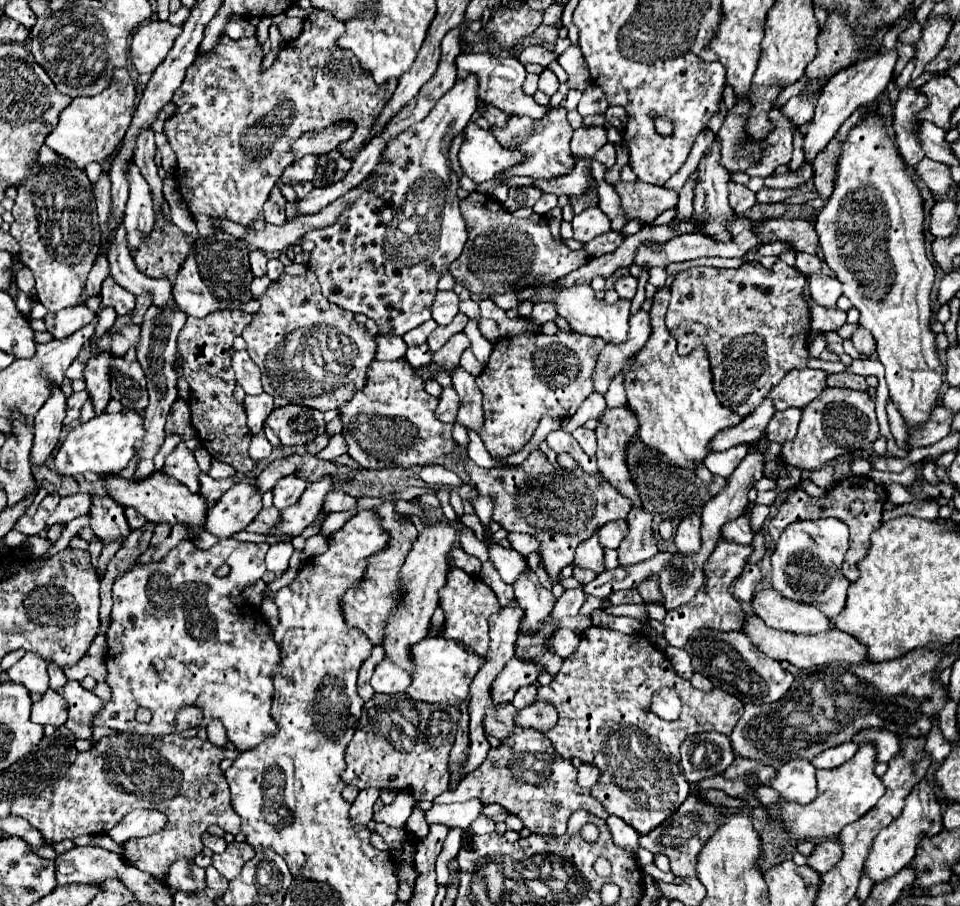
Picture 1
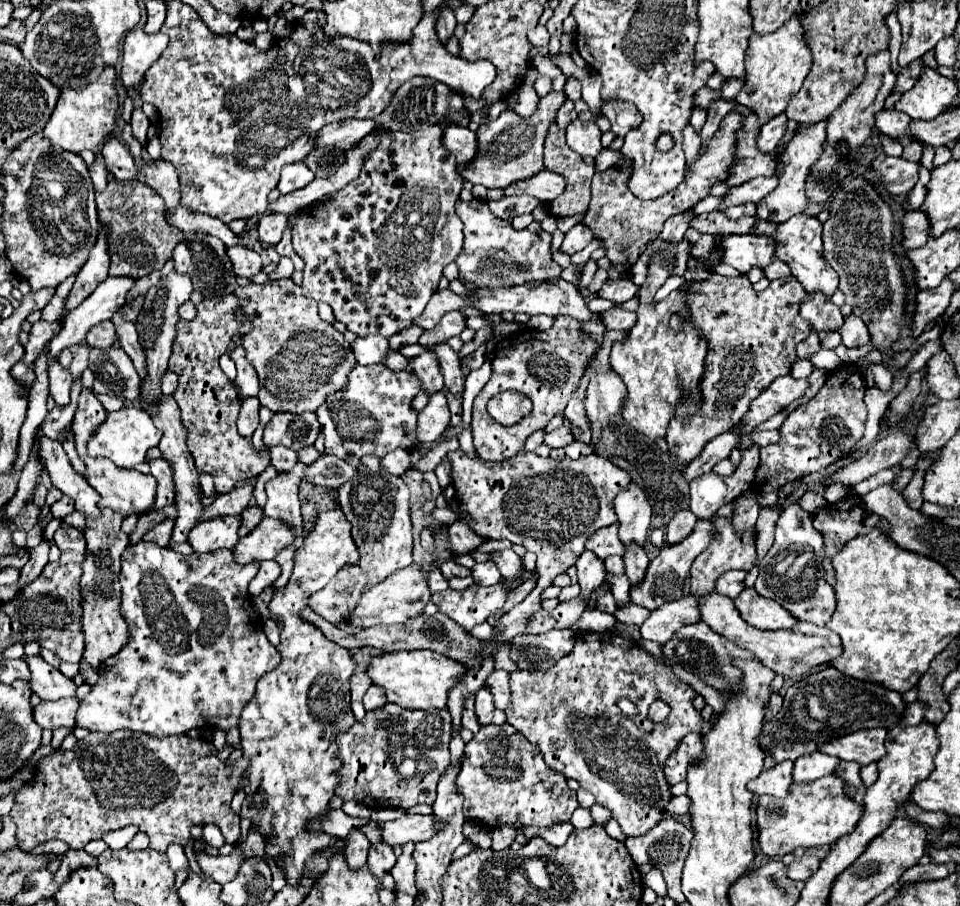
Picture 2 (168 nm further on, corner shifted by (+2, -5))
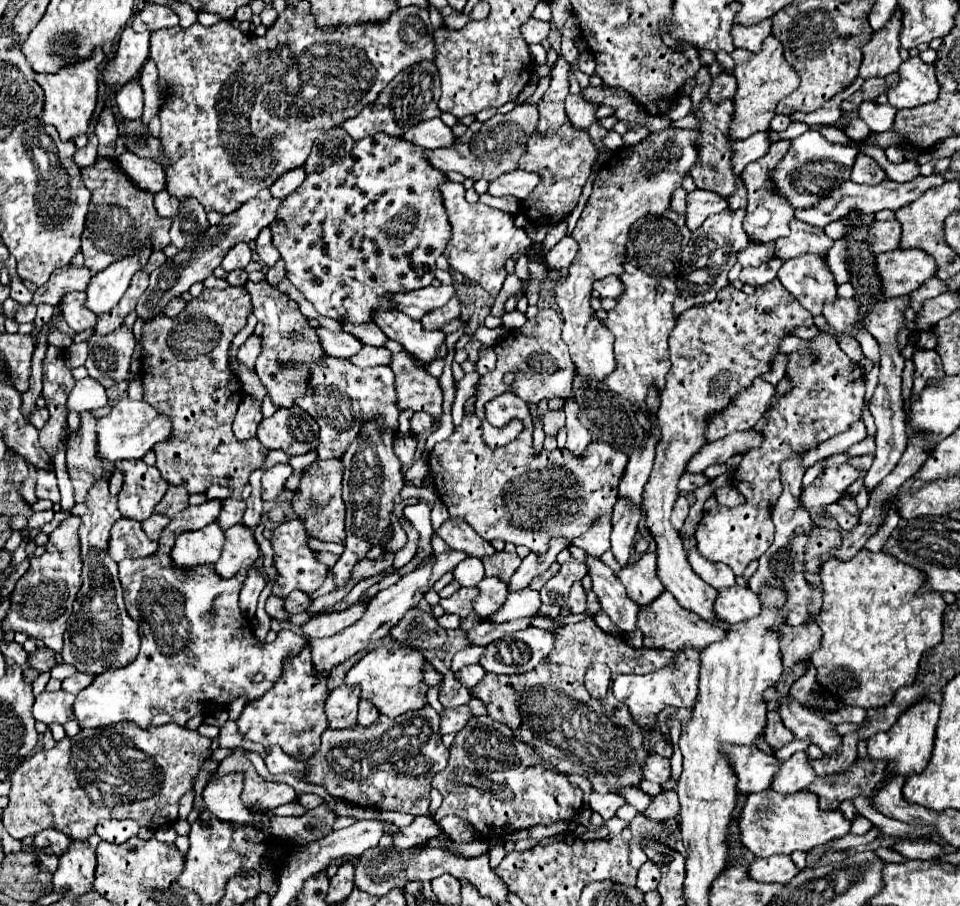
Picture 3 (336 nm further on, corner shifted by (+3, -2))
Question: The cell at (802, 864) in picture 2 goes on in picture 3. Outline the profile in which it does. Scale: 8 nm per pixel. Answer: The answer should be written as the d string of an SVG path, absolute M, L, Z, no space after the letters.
M772 854L768 858L754 858L748 864L748 874L756 882L778 882L778 884L786 884L798 872L800 870L792 864L790 856L782 856L782 854Z

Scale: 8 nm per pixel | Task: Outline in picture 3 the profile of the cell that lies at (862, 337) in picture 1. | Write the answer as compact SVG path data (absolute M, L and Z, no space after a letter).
M836 296L832 304L824 304L822 316L836 334L852 332L858 328L858 300L846 300Z

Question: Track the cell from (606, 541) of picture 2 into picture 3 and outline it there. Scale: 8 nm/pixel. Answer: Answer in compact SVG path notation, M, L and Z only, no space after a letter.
M610 516L598 518L590 526L590 530L586 530L578 538L572 538L572 544L582 548L586 554L602 556L602 552L610 550Z

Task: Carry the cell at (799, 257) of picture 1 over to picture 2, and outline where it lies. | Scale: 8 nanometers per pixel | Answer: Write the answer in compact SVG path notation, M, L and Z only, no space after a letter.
M775 259L771 265L765 267L765 277L767 279L781 279L781 277L789 277L791 275L791 267L785 263L785 261L779 261Z

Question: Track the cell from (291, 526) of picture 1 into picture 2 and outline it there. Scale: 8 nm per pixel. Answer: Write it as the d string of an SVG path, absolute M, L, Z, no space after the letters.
M263 517L263 521L247 537L235 545L235 559L239 563L251 563L253 559L273 559L279 551L293 545L295 531L287 521Z

